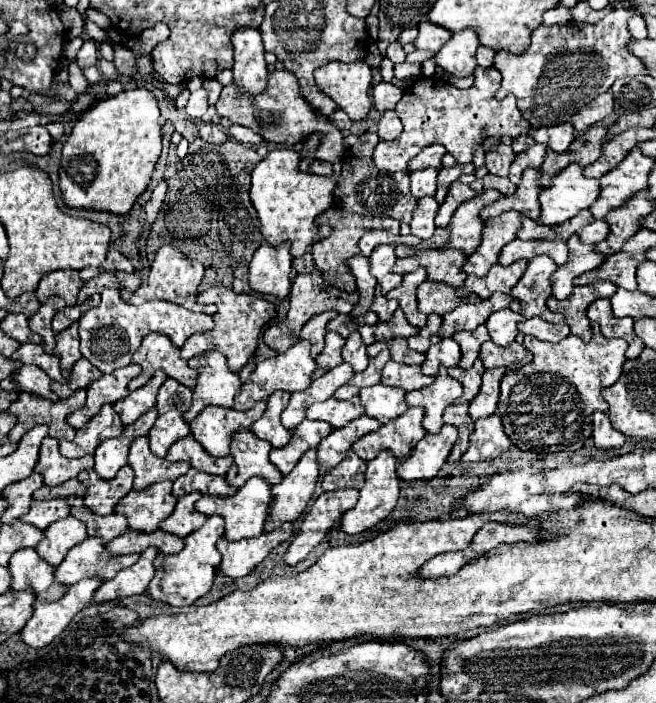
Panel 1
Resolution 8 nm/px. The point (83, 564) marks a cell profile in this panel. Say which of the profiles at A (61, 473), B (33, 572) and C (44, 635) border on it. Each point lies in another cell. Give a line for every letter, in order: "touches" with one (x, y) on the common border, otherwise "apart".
A: apart
B: touches (57, 581)
C: touches (86, 578)

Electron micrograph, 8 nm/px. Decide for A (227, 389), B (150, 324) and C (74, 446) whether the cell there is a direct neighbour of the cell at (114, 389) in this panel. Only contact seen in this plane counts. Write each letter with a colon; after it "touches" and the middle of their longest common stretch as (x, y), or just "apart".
A: apart
B: touches (117, 369)
C: touches (93, 416)

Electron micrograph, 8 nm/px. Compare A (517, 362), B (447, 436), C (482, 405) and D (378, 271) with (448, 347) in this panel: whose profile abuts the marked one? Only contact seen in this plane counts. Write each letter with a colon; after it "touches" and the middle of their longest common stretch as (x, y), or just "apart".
A: apart
B: apart
C: apart
D: apart

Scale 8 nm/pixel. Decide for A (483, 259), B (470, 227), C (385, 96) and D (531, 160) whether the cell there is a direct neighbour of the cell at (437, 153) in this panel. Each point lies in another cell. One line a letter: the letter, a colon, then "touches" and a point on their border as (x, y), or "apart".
A: apart
B: apart
C: apart
D: apart

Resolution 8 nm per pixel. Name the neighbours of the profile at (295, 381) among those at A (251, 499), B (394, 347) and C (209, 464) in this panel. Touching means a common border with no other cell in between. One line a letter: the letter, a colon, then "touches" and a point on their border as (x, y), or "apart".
A: apart
B: apart
C: apart

